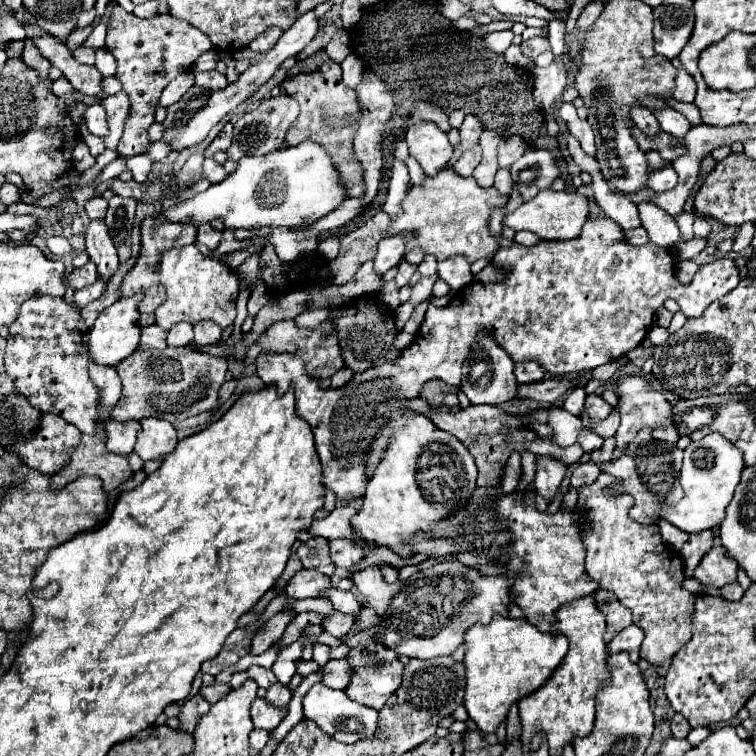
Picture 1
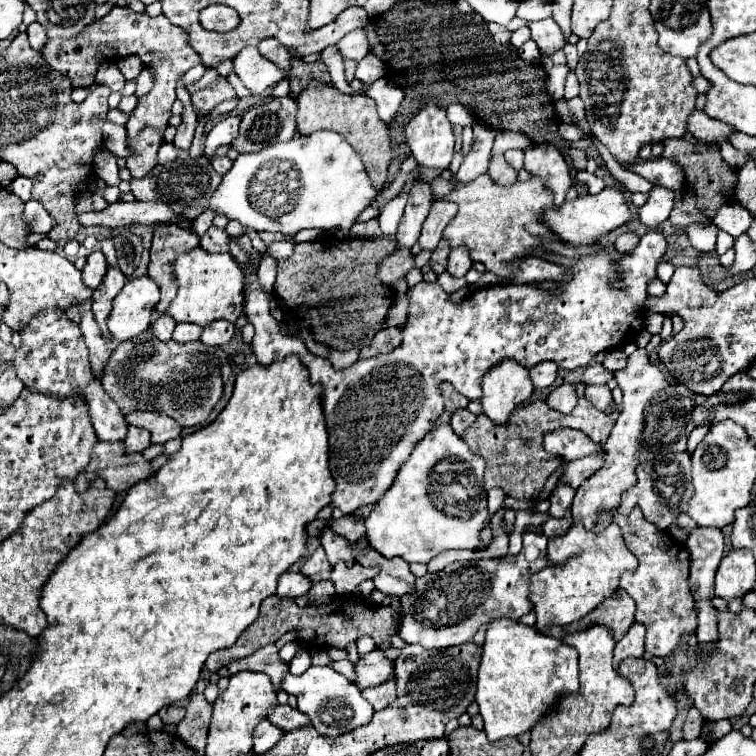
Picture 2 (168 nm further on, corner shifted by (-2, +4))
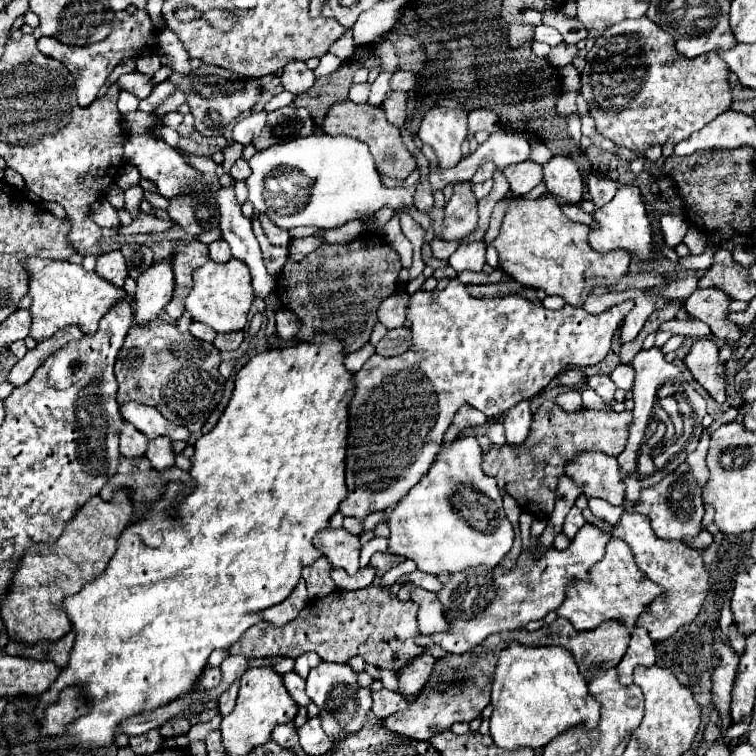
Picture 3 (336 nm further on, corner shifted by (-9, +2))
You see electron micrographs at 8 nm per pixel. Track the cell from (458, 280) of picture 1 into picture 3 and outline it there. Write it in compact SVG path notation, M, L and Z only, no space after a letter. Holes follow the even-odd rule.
M463 243L459 249L449 257L449 265L461 273L461 271L481 271L485 265L485 243Z

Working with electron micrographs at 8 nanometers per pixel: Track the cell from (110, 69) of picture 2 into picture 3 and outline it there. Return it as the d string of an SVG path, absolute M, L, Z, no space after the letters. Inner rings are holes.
M125 73L117 79L117 85L129 93L133 93L135 97L139 99L145 99L151 91L153 91L153 85L151 85L151 77L147 75L141 75L141 73Z

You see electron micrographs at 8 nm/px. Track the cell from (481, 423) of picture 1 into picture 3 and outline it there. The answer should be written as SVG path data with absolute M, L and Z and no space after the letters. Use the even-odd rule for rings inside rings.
M543 401L541 407L533 415L531 431L525 443L521 445L493 445L483 453L483 469L487 475L497 479L501 491L511 495L523 511L533 513L539 519L547 519L553 511L557 477L565 471L565 461L569 461L571 453L579 453L585 449L597 449L607 455L617 457L627 441L627 425L631 421L631 413L615 413L615 411L587 411L581 409L577 413L565 413L557 403Z

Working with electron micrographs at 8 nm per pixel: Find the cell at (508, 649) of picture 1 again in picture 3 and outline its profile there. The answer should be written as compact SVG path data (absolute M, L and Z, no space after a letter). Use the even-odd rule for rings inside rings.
M517 641L509 643L499 653L491 705L491 737L501 749L545 747L559 733L579 723L595 729L599 721L599 703L589 693L575 659L567 649L551 645L531 647Z

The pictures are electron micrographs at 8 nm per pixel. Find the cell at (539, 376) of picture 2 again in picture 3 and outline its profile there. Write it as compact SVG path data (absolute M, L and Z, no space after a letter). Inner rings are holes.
M567 369L567 371L563 371L561 375L557 375L557 383L563 385L563 387L573 387L573 385L577 385L579 381L581 381L581 373L575 371L575 369Z

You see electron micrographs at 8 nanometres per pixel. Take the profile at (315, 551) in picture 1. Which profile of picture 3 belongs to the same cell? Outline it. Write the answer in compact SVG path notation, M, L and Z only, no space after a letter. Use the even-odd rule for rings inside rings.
M319 557L313 565L303 567L303 579L307 583L307 593L311 599L325 597L335 591L335 583L331 579L331 563L327 557Z

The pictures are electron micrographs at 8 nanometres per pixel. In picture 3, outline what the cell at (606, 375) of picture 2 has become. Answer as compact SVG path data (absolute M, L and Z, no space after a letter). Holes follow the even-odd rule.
M617 365L617 367L611 371L609 377L613 379L613 383L615 383L619 389L629 391L629 389L633 387L633 367L629 367L629 365Z

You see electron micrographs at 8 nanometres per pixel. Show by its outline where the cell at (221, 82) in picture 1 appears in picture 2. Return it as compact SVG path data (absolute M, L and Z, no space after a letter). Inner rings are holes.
M208 69L200 81L190 83L190 97L194 111L198 115L198 121L208 119L210 111L228 99L236 99L236 91L226 81L226 77L218 75L214 69Z

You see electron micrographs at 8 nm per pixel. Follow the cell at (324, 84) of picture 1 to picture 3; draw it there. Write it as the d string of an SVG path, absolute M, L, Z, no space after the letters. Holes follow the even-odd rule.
M349 99L337 101L329 109L329 113L325 115L321 129L327 135L349 135L349 137L355 137L355 139L367 143L369 149L371 149L371 155L375 159L377 171L381 175L385 175L385 177L407 179L409 173L415 169L415 157L407 151L407 147L405 147L405 143L401 139L401 131L385 119L381 107L377 107L377 105L369 105L369 103L357 105L357 103L349 101Z

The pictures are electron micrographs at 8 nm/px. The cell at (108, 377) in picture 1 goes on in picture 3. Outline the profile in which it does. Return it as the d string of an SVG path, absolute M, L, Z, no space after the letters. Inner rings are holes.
M25 257L23 269L29 277L29 297L33 299L29 309L33 317L29 335L37 343L45 341L65 325L79 325L85 335L95 335L105 309L111 309L121 297L127 297L123 289L101 279L95 271L89 273L81 265L73 265L69 261Z

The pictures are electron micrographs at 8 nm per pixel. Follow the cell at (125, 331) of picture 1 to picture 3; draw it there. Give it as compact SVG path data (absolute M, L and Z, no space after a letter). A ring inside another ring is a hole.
M169 259L151 265L137 279L137 293L133 297L135 325L147 325L159 317L163 307L173 297L173 271Z

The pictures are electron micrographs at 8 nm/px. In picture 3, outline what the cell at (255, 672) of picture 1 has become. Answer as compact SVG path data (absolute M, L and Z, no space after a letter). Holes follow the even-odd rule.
M321 663L319 667L311 669L309 677L307 677L307 697L319 707L319 719L321 719L321 727L327 735L331 735L335 741L331 745L331 749L335 749L337 741L341 737L347 737L351 733L357 733L363 723L367 713L371 711L371 691L365 687L357 685L357 679L353 677L353 669L345 663Z

